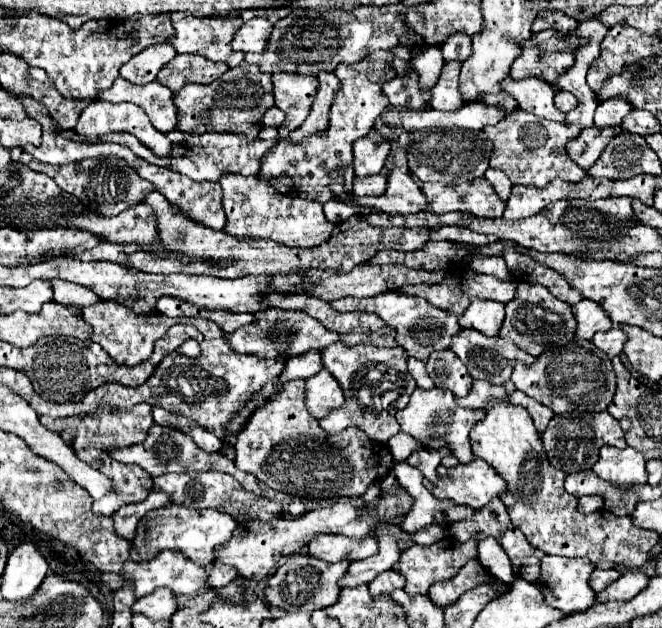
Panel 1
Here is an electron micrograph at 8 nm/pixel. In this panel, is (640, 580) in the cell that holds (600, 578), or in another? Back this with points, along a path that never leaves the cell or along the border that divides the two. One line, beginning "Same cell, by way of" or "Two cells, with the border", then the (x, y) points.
Two cells, with the border (596, 593), (605, 590), (605, 588), (609, 586), (609, 584), (612, 584), (613, 582), (615, 582), (615, 580), (618, 580), (622, 576), (622, 574)

